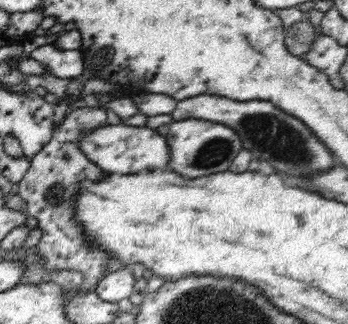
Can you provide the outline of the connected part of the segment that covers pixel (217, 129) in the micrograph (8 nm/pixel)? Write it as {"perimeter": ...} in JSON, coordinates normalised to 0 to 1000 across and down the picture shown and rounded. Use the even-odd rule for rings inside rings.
{"perimeter":[[[572,367],[491,377],[474,438],[489,475],[477,519],[540,552],[652,528],[670,488],[698,460],[687,423],[661,395]]]}

